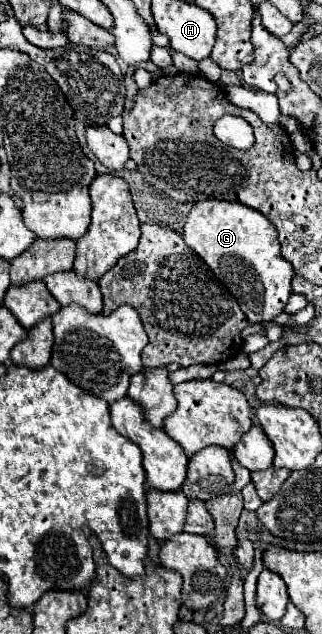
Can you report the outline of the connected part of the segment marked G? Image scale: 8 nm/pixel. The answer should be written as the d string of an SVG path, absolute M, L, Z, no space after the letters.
M217 199L199 201L191 207L191 211L187 215L187 221L183 227L183 239L213 269L217 279L233 293L233 297L237 297L241 311L247 315L247 319L251 323L267 323L273 317L277 317L279 313L283 313L283 309L293 293L291 279L295 277L295 273L293 273L293 267L289 265L289 261L283 259L277 231L271 225L271 221L267 221L267 217L249 209L243 203L229 203L229 201L217 201Z

